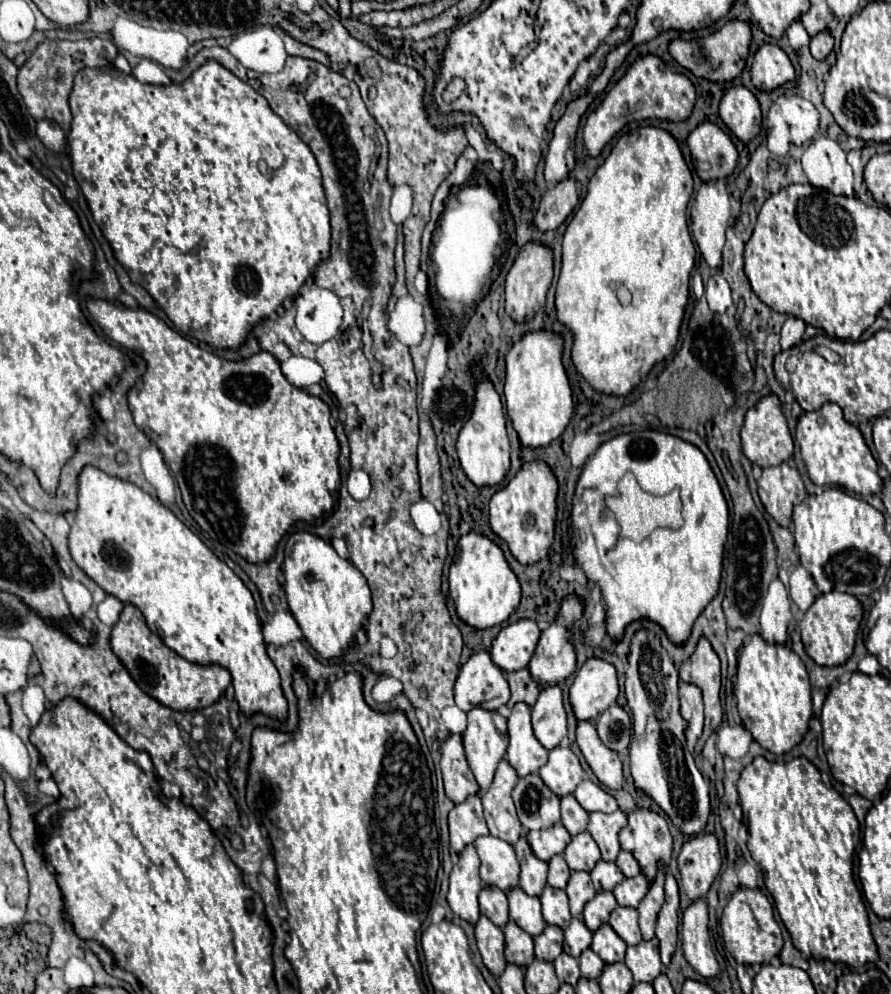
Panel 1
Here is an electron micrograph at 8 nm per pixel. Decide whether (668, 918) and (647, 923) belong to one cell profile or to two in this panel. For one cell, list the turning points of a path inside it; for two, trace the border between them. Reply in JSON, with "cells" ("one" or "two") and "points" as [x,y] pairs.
{"cells":"two","points":[[655,937],[657,917],[665,902],[664,886],[666,871]]}

